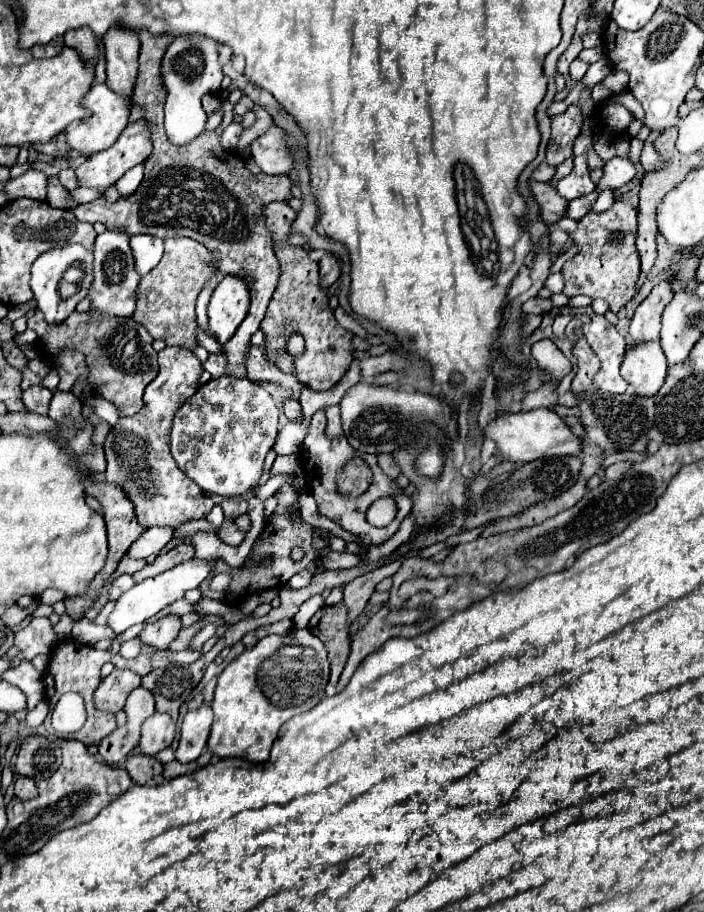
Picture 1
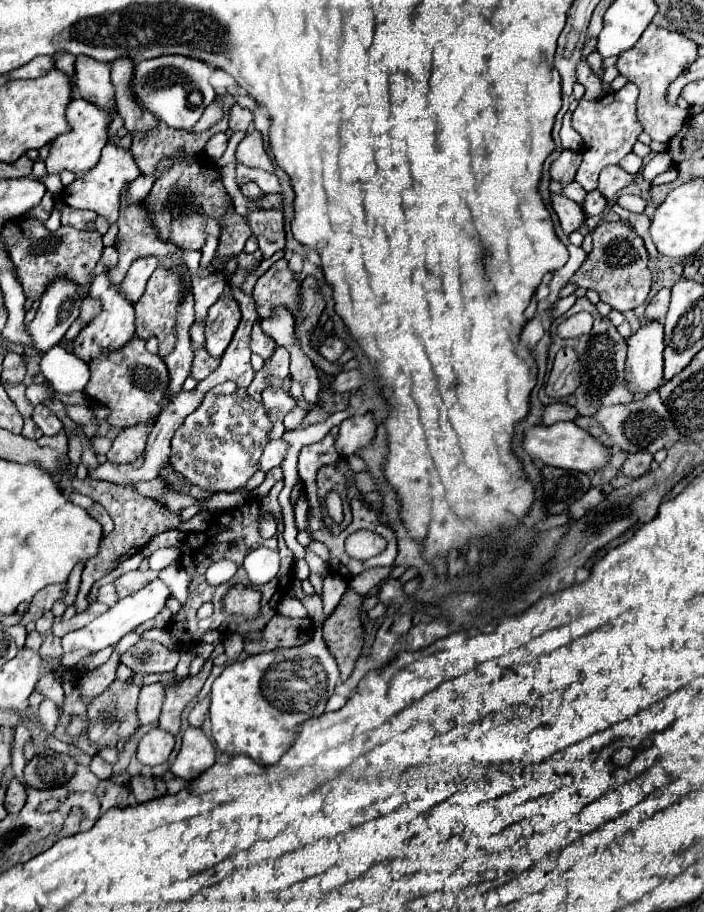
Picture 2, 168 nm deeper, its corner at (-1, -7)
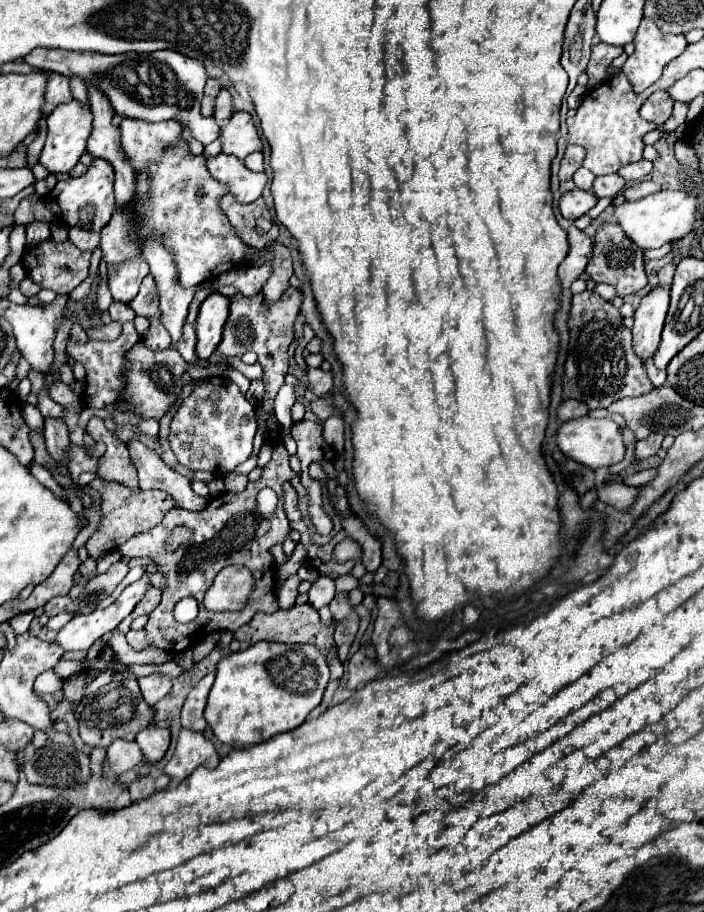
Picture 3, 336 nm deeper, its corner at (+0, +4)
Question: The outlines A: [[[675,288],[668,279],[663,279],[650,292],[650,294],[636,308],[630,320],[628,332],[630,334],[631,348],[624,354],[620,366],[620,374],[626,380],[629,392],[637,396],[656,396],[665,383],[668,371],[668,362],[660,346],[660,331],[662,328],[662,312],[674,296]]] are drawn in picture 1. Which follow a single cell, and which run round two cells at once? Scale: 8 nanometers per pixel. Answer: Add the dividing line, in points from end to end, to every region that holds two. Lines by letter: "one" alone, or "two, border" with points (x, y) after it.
A: two, border (659, 340), (653, 339), (647, 342), (631, 344)

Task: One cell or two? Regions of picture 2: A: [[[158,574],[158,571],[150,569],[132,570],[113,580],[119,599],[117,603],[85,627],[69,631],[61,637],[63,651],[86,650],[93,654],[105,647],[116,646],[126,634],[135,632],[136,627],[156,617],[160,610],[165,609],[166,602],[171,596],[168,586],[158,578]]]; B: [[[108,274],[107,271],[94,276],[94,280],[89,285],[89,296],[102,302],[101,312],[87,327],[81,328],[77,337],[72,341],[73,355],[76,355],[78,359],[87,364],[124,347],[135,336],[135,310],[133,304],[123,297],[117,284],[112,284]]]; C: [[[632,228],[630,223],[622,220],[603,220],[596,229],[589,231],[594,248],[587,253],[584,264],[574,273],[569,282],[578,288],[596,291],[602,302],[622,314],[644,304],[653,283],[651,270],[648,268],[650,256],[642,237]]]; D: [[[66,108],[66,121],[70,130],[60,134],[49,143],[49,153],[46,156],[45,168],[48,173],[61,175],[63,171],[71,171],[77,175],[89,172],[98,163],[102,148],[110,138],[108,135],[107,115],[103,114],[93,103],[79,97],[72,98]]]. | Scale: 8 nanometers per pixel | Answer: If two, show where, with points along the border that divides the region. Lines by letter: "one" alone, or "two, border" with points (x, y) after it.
A: two, border (157, 578), (153, 578), (134, 592), (119, 599)
B: one
C: one
D: one

